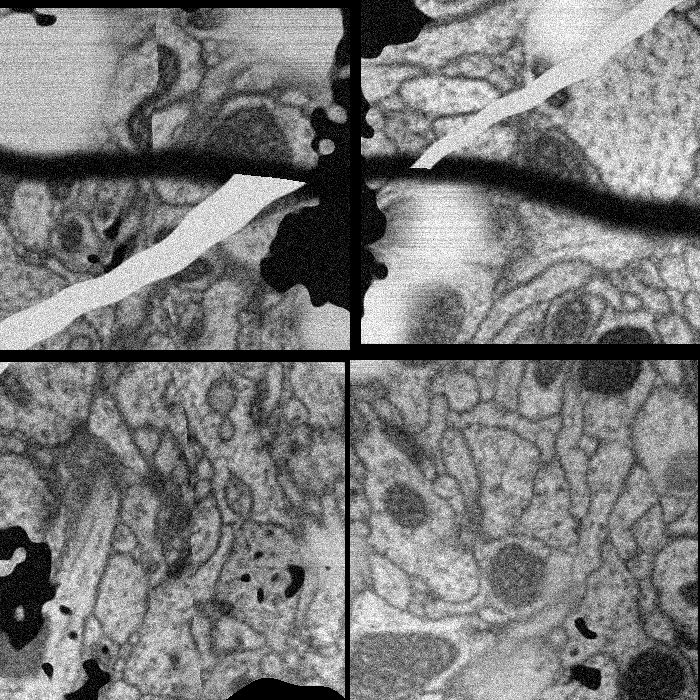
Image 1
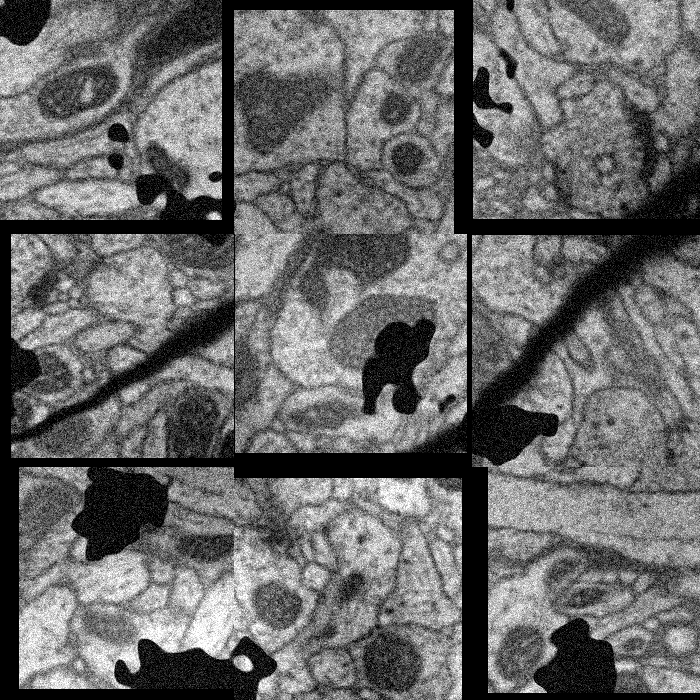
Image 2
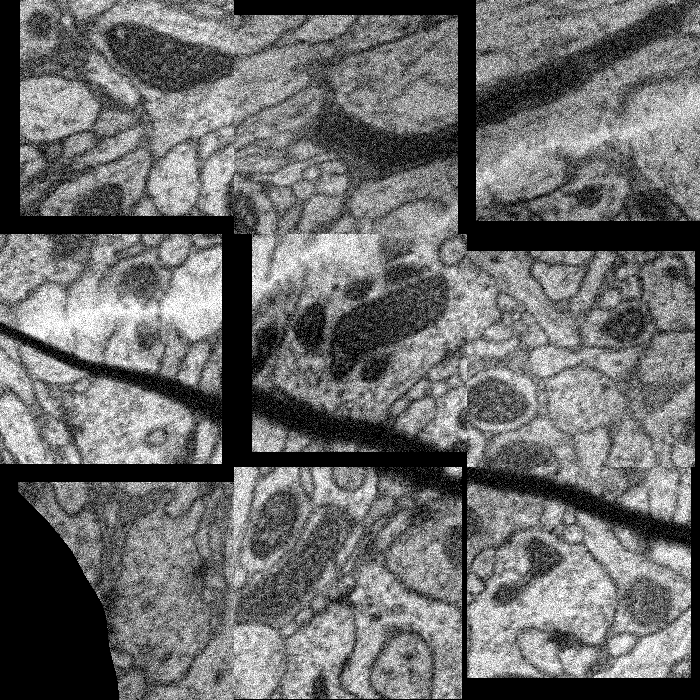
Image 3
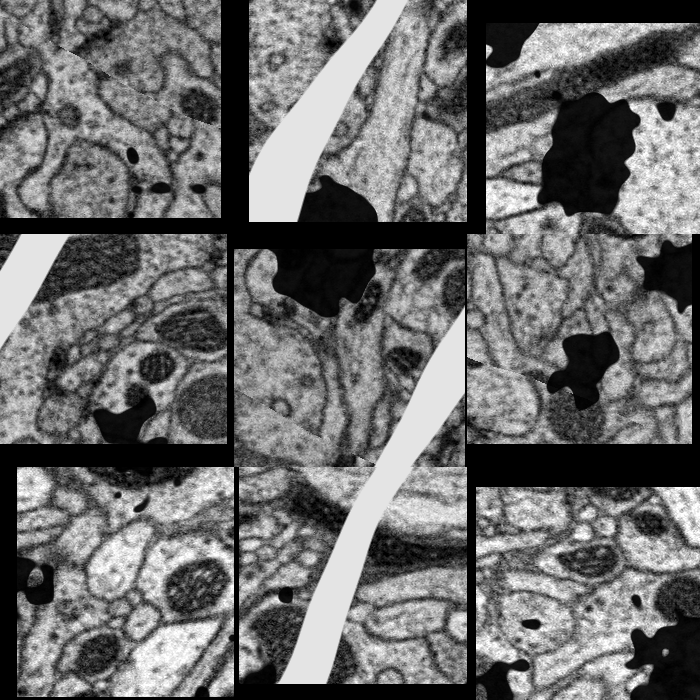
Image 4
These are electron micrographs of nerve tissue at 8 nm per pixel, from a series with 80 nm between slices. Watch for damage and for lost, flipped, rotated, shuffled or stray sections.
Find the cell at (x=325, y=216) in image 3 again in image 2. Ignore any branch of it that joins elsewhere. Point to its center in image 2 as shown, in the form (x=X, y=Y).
(x=635, y=641)

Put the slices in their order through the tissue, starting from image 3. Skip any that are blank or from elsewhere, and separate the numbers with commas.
3, 4, 1, 2

